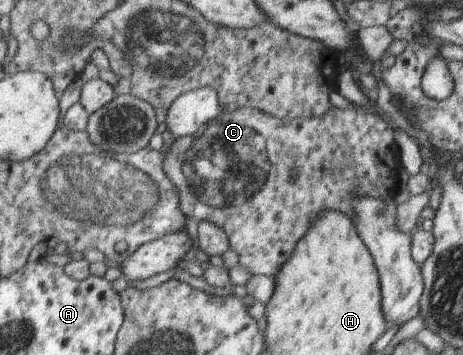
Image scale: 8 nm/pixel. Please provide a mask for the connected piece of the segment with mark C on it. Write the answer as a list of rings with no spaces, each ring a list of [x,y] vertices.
[[[359,105],[355,106],[355,110],[339,109],[331,107],[328,113],[322,117],[297,117],[297,118],[277,118],[261,109],[253,107],[243,107],[235,111],[227,109],[222,111],[215,120],[207,124],[205,128],[196,136],[184,136],[177,138],[169,151],[166,153],[166,161],[164,169],[167,176],[171,177],[171,181],[177,185],[179,195],[181,195],[181,207],[183,213],[187,217],[194,217],[195,221],[211,221],[215,225],[222,226],[230,235],[230,248],[232,248],[240,258],[240,265],[247,267],[251,271],[251,275],[263,275],[266,277],[274,277],[279,275],[279,271],[286,266],[287,261],[295,255],[295,249],[299,245],[299,241],[303,239],[315,225],[317,217],[321,213],[329,213],[330,211],[341,211],[352,220],[355,217],[355,207],[353,207],[353,197],[370,197],[379,198],[379,201],[385,201],[385,193],[379,193],[375,185],[375,177],[389,177],[387,173],[391,173],[393,169],[399,167],[397,161],[397,149],[393,145],[393,137],[391,137],[391,129],[387,127],[387,123],[377,114],[375,107],[363,108]]]

